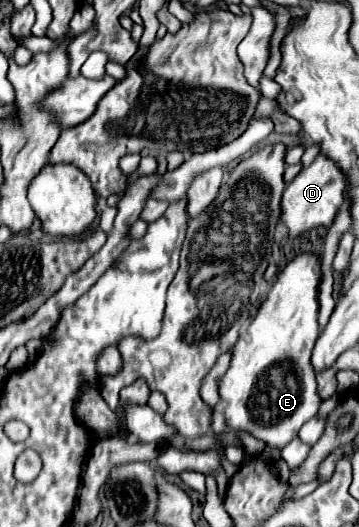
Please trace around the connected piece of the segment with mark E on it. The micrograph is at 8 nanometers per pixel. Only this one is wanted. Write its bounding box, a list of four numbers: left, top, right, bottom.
[219,253,323,447]

